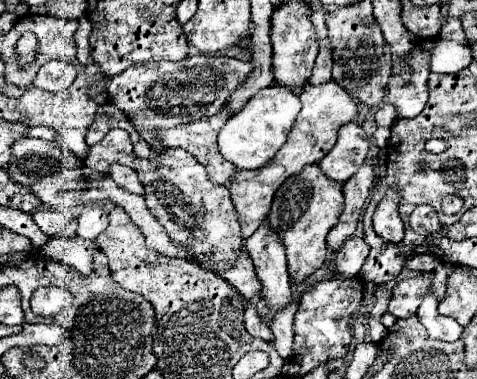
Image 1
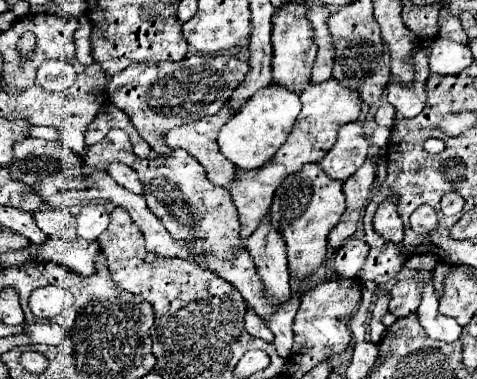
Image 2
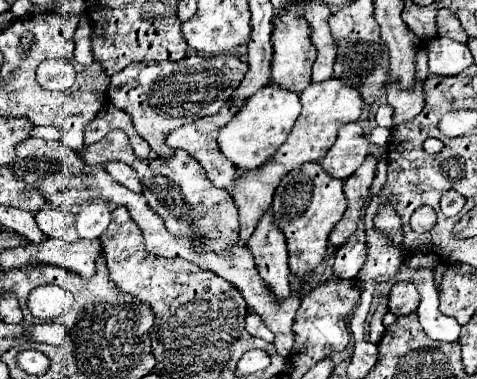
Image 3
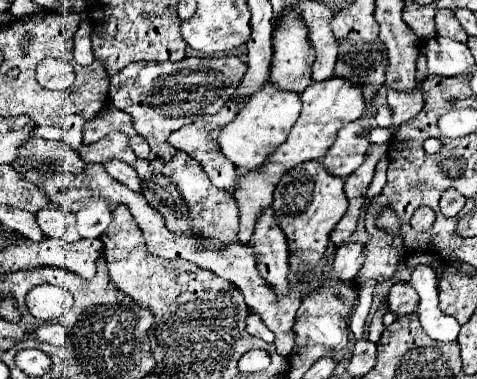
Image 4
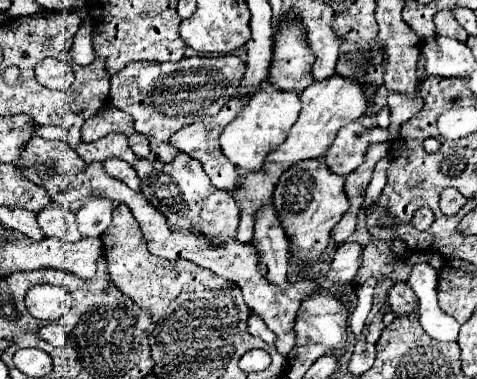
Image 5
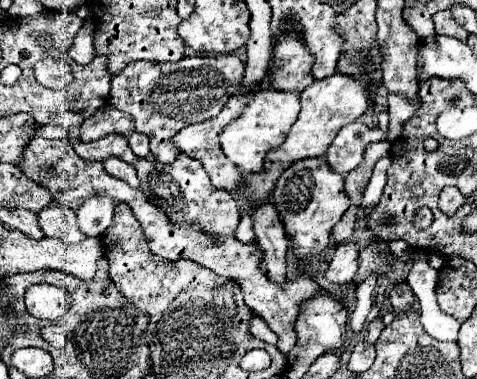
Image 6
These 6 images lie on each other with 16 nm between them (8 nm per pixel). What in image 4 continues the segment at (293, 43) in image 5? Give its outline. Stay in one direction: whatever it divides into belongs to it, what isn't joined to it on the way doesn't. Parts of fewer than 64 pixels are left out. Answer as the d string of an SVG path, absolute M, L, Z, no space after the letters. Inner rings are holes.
M290 8L288 12L284 12L278 20L276 20L276 28L272 34L272 44L274 44L274 58L272 58L272 74L270 74L270 82L276 84L278 88L284 90L292 90L296 94L300 94L306 86L312 84L312 64L314 64L314 48L310 44L308 38L308 26L306 22L300 18L300 12L296 12L296 8Z

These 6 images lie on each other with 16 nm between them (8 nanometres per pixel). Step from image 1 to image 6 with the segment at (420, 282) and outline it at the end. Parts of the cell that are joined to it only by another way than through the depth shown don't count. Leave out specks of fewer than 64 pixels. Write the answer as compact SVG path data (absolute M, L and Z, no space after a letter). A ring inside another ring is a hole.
M400 282L400 284L396 284L396 286L390 290L388 300L390 300L390 304L392 304L392 310L394 310L396 314L402 314L402 312L410 312L410 310L412 310L416 298L414 298L412 288L410 288L406 282Z

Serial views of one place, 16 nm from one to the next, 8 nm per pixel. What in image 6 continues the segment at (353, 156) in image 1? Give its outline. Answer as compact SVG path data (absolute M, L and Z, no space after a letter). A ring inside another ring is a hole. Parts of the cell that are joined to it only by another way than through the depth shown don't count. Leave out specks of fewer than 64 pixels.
M360 122L346 124L326 152L328 166L338 174L352 172L356 166L360 166L364 150L370 142L372 142L372 128Z

